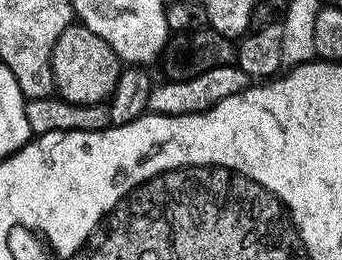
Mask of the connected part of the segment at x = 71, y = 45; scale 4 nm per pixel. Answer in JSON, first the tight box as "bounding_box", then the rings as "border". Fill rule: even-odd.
{"bounding_box":[52,24,122,104],"border":[[[73,24],[58,36],[52,49],[52,84],[55,93],[74,104],[107,103],[120,79],[122,63],[120,57],[90,28],[83,24]]]}

